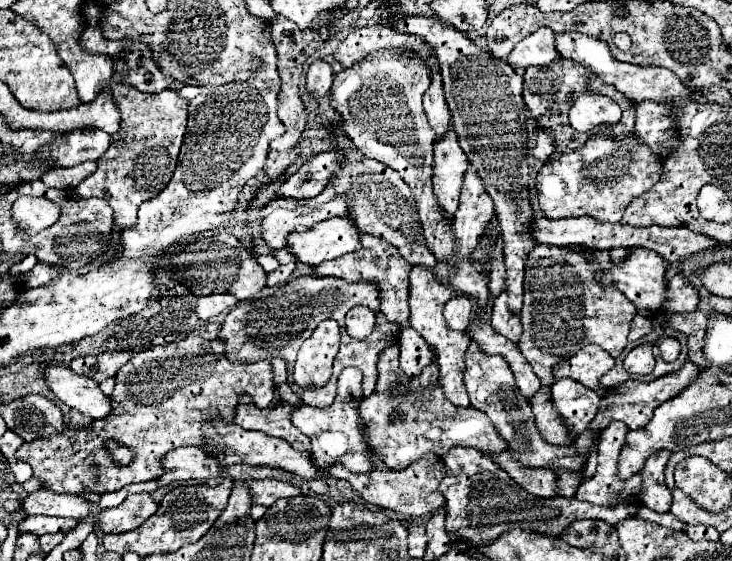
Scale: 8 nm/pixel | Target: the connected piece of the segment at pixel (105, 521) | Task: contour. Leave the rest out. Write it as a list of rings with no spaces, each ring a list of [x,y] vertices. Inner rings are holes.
[[[149,493],[129,495],[119,507],[103,509],[99,513],[99,523],[103,533],[127,533],[139,527],[157,511],[157,503]]]

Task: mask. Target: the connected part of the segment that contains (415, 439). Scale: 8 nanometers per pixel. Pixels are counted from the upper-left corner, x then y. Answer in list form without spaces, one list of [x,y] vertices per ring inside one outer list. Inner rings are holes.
[[[391,345],[381,353],[377,369],[377,389],[371,397],[361,401],[359,415],[367,429],[367,443],[389,469],[401,471],[425,453],[435,453],[441,457],[457,445],[475,447],[485,453],[499,453],[507,449],[507,441],[503,441],[503,437],[495,433],[491,419],[483,411],[471,407],[457,407],[443,395],[441,385],[437,381],[437,363],[429,365],[419,377],[407,379],[405,373],[399,369],[399,345]],[[393,409],[399,409],[403,415],[393,417]]]

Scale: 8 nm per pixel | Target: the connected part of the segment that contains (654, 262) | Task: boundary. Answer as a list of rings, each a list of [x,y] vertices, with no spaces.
[[[643,247],[629,249],[629,255],[619,261],[611,263],[611,269],[597,269],[595,271],[595,281],[599,285],[615,285],[627,299],[633,301],[637,313],[649,317],[649,313],[657,311],[665,299],[665,261],[659,257],[655,251],[647,251]]]

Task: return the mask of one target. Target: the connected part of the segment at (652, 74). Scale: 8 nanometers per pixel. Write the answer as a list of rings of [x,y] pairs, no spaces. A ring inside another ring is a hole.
[[[571,31],[571,33],[555,35],[555,45],[557,45],[561,57],[581,63],[585,69],[595,73],[601,81],[615,85],[615,89],[621,91],[633,103],[639,103],[639,101],[683,101],[683,97],[687,97],[687,93],[691,93],[691,87],[683,85],[679,81],[679,77],[675,77],[675,73],[671,73],[669,69],[663,69],[657,65],[633,65],[633,63],[615,61],[609,51],[609,45],[599,41],[597,37]]]

